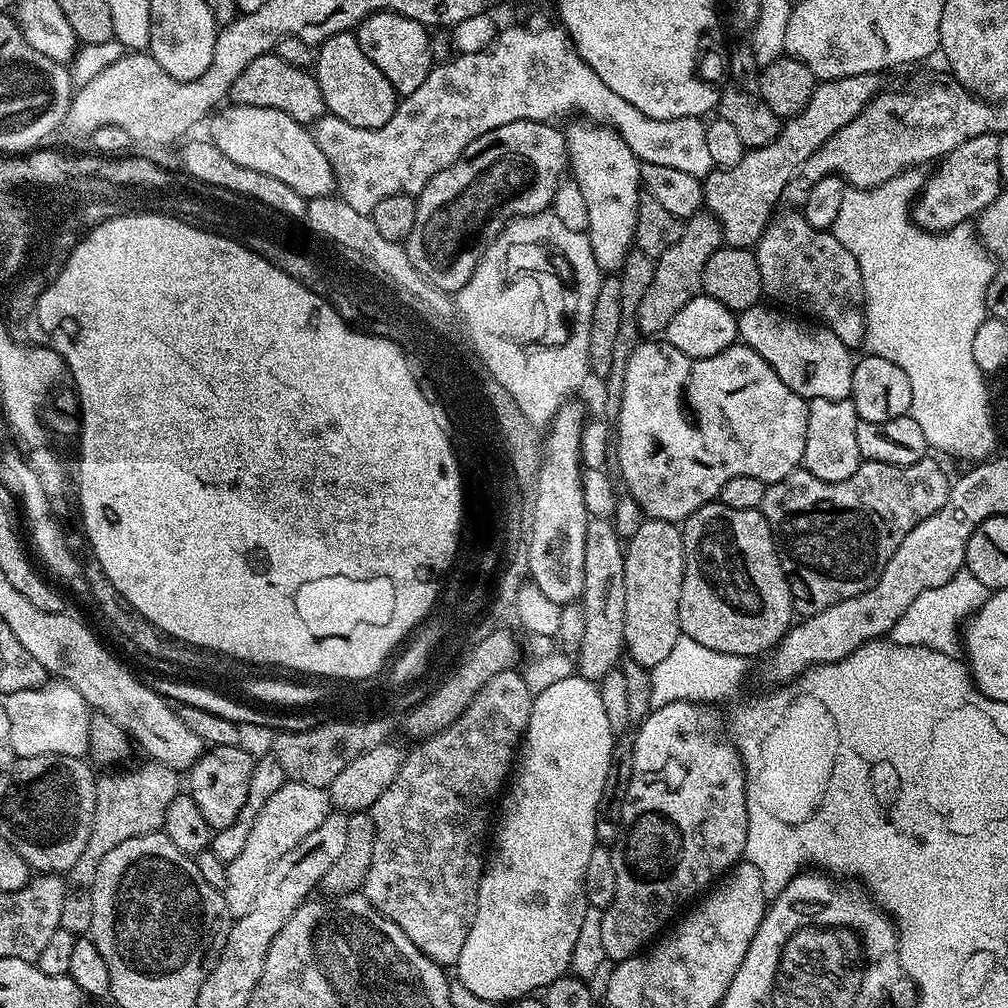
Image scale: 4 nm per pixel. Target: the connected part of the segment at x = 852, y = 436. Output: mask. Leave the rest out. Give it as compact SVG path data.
M851 399L809 400L806 450L802 467L810 474L814 474L814 478L822 478L826 482L842 482L850 478L850 474L854 474L854 470L858 470L858 466L862 463L858 450L857 423L856 407L852 405Z

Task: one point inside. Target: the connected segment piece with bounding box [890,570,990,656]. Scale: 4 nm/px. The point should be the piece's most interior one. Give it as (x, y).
(935, 618)

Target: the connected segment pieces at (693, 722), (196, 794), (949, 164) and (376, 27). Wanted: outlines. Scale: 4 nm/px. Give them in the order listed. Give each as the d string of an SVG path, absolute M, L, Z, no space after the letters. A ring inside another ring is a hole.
M683 700L682 702L670 702L661 708L653 708L643 720L639 721L637 728L640 729L637 730L636 736L634 735L632 740L634 770L630 774L630 786L626 790L622 810L620 811L620 834L616 837L616 843L611 845L612 857L614 858L614 874L618 874L618 883L616 883L614 889L614 902L610 902L610 906L603 909L602 950L607 959L619 962L637 955L645 947L643 944L647 940L653 939L652 941L655 941L661 935L660 927L668 919L671 921L685 907L683 904L687 900L693 899L692 901L695 901L709 885L719 881L729 868L741 863L744 856L746 830L748 829L746 792L744 790L744 763L740 760L739 754L736 753L735 743L731 739L723 740L716 733L716 716L712 711L713 709L703 702Z
M240 744L209 747L186 772L187 795L198 802L198 810L202 810L202 815L213 830L225 828L236 821L253 787L252 756Z
M982 134L962 142L962 146L939 161L938 167L940 169L933 176L925 179L911 210L912 223L926 232L945 232L979 216L981 210L990 206L990 202L994 202L1002 190L996 134Z
M375 12L356 25L354 35L358 46L362 48L362 54L366 54L366 58L370 58L370 62L374 62L382 74L386 74L397 97L414 94L414 90L426 82L434 66L434 59L432 60L432 40L428 37L430 32L425 25L397 12Z

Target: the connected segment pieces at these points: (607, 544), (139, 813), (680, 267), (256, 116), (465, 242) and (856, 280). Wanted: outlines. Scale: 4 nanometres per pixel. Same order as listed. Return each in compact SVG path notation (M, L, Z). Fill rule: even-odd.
M589 519L586 526L586 552L584 567L584 595L586 630L583 631L581 648L574 655L575 671L587 680L599 682L603 676L617 671L625 655L624 611L626 610L625 545L616 532L611 519Z
M155 762L143 763L137 768L125 767L123 770L113 771L116 772L113 776L101 775L97 779L96 809L90 838L86 842L86 850L82 850L82 858L78 858L78 862L74 862L72 869L66 873L62 898L60 927L70 930L70 934L78 938L87 937L92 930L94 882L102 858L106 858L106 854L110 854L114 846L126 842L126 838L138 838L142 834L161 831L170 802L174 802L174 798L181 795L181 773ZM124 770L125 772L120 772Z
M707 210L696 212L693 216L684 221L682 238L674 242L668 250L661 256L655 257L654 278L650 281L650 286L646 286L646 294L642 294L642 302L638 306L636 321L641 333L660 334L664 327L690 302L695 296L701 295L702 270L706 270L706 262L710 259L710 254L718 250L724 244L724 235L712 213Z
M229 103L221 107L207 124L207 135L212 144L218 146L218 150L222 150L230 162L238 162L238 166L247 166L250 170L259 170L261 174L270 174L270 178L286 182L290 190L305 198L333 195L336 179L332 167L326 162L322 150L318 150L318 142L311 131L290 118L290 114L262 106Z
M543 120L506 122L506 126L498 126L482 134L482 138L474 138L474 142L470 142L466 150L462 150L462 154L450 162L450 166L446 166L446 170L434 174L434 178L426 182L416 197L414 230L410 230L403 246L408 251L414 270L418 270L418 274L429 284L441 292L460 292L462 286L470 282L470 274L476 270L481 245L491 244L492 239L517 216L529 216L551 209L554 194L569 171L568 141L565 133L561 129L559 132L556 126Z
M781 211L770 221L768 229L762 234L754 249L758 274L762 274L763 295L773 296L777 300L773 301L785 309L795 310L797 313L805 312L800 314L838 334L838 338L842 338L842 342L848 348L859 349L864 342L866 318L862 274L858 270L858 262L854 262L854 254L850 254L850 250L846 250L846 246L842 246L842 242L838 242L838 238L833 236L831 231L814 230L814 226L810 226L810 222L806 222L806 218L799 211L784 211L788 212Z

